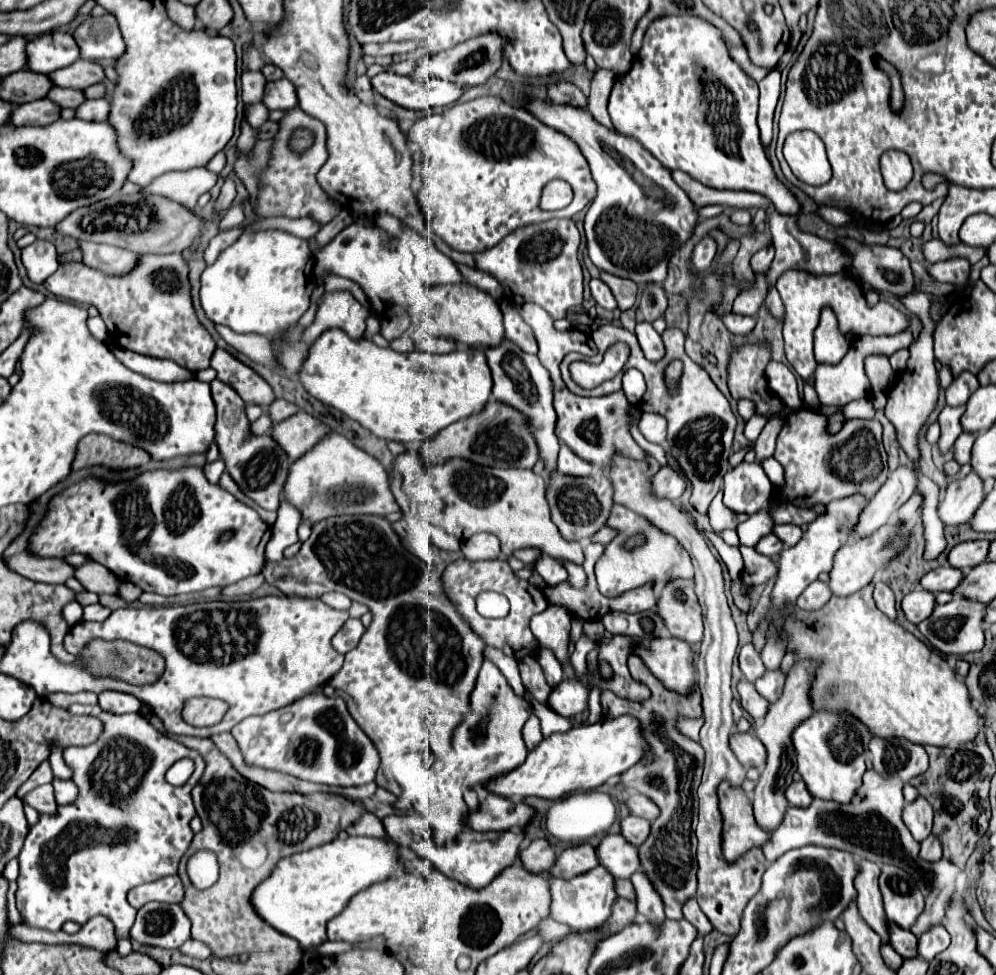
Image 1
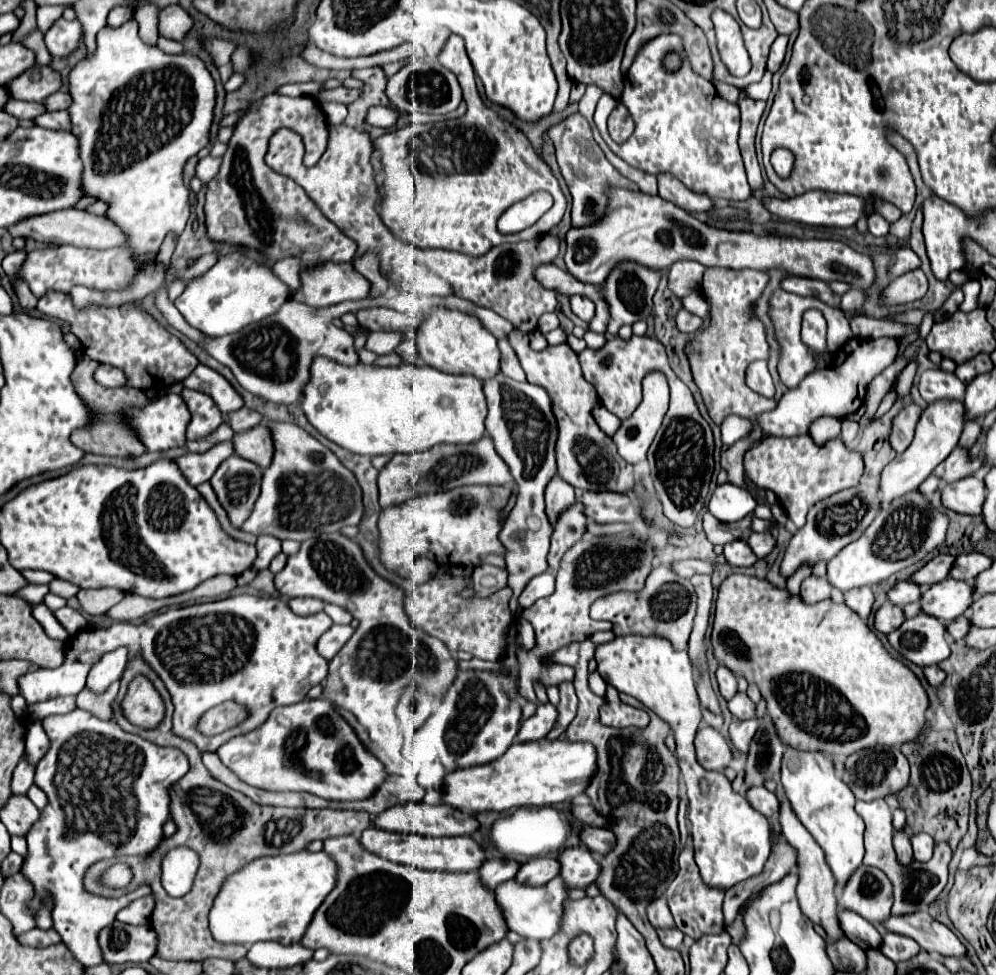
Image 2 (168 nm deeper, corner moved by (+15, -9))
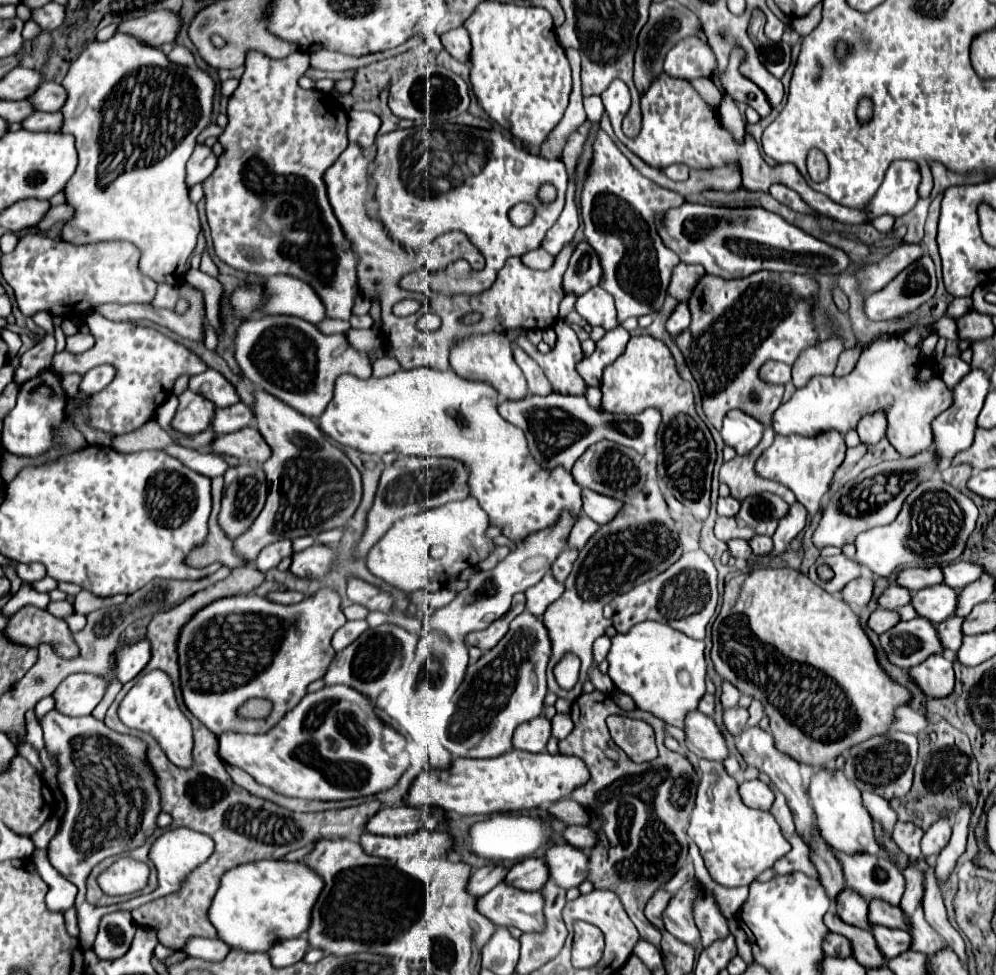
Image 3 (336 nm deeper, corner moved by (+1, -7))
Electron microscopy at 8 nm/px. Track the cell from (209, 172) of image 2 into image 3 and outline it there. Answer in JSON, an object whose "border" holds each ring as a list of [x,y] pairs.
{"border":[[[197,143],[193,155],[187,161],[187,185],[193,187],[195,183],[201,183],[213,173],[215,167],[217,167],[217,157],[213,155],[211,147],[207,147],[205,143]]]}

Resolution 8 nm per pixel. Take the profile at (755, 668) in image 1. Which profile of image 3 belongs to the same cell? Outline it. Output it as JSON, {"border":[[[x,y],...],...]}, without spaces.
{"border":[[[723,683],[723,687],[721,687],[721,697],[719,697],[719,701],[721,701],[721,705],[723,705],[723,709],[729,709],[729,707],[735,707],[737,705],[737,701],[739,701],[739,697],[741,697],[741,693],[731,685],[731,683]]]}

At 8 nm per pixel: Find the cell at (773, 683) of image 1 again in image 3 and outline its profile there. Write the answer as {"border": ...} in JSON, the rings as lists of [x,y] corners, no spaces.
{"border":[[[733,707],[733,709],[725,709],[725,711],[723,711],[723,725],[725,725],[725,729],[727,729],[733,737],[737,737],[737,735],[747,727],[747,719],[749,719],[747,709]]]}

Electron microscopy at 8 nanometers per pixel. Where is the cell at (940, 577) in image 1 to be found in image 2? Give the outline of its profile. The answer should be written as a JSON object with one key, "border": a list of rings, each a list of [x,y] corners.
{"border":[[[905,579],[905,581],[899,581],[889,593],[887,593],[889,601],[899,605],[899,607],[905,607],[907,603],[913,603],[913,601],[919,601],[921,599],[921,587],[917,583],[913,583],[911,579]]]}

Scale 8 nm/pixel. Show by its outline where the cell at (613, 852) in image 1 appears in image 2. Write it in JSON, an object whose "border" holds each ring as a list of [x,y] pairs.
{"border":[[[569,847],[559,855],[561,863],[561,877],[569,887],[589,887],[597,881],[597,875],[601,875],[601,863],[599,859],[585,847]]]}

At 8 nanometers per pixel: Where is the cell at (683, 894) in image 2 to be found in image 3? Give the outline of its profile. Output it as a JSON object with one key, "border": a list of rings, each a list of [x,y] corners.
{"border":[[[703,891],[703,897],[697,899],[695,903],[695,923],[701,931],[701,945],[707,947],[715,939],[723,939],[729,935],[727,919],[721,915],[715,899]]]}

